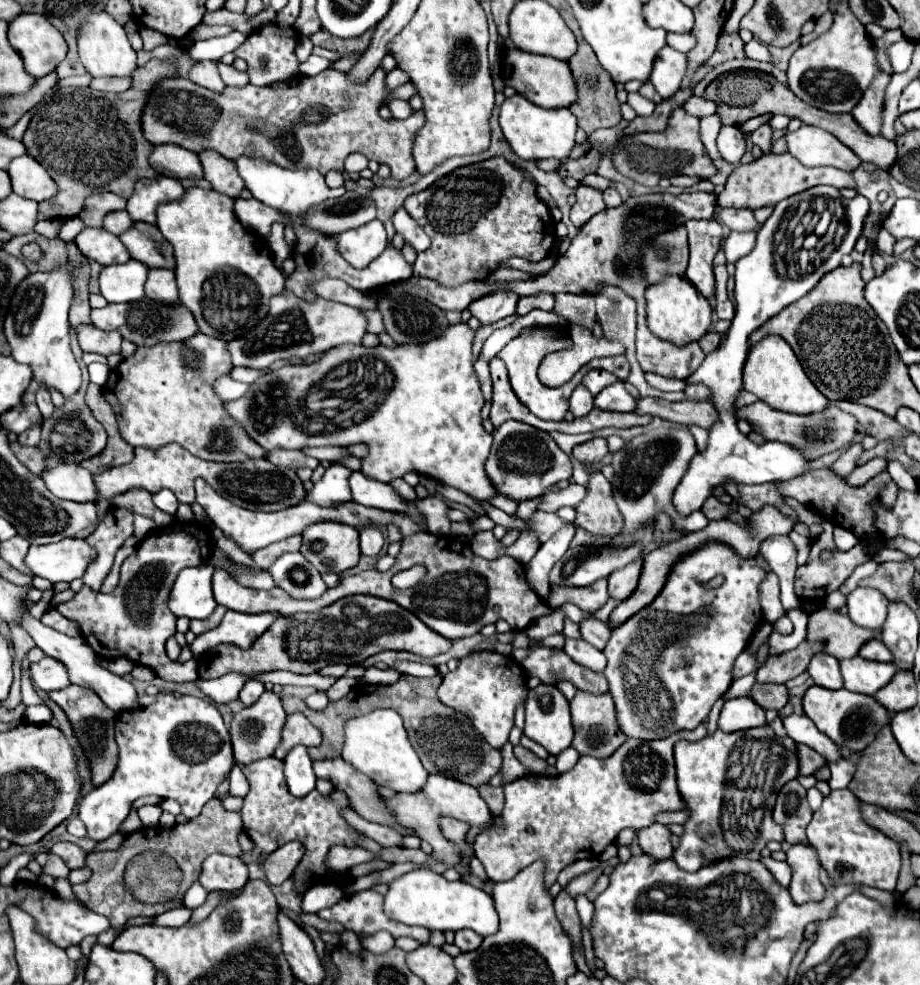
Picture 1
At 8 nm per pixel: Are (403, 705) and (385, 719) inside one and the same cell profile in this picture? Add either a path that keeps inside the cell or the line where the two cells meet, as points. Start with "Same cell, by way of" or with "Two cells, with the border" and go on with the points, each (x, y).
Two cells, with the border (342, 753), (344, 725), (348, 719), (368, 714), (373, 710), (391, 709), (395, 710), (403, 719), (411, 746), (419, 755), (421, 761)

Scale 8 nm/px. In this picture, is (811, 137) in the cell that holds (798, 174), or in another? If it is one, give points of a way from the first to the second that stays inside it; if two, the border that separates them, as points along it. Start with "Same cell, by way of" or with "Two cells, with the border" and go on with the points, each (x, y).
Two cells, with the border (787, 151), (805, 166), (833, 167), (853, 173)

